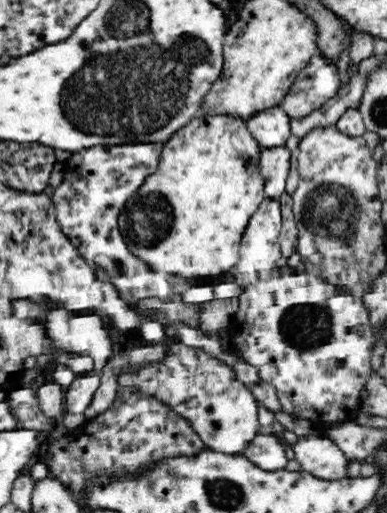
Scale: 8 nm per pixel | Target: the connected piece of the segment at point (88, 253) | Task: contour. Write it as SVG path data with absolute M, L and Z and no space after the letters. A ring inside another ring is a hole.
M163 143L96 145L71 153L64 162L62 183L51 195L57 224L78 249L81 257L93 268L99 281L117 286L119 294L130 304L138 299L157 297L161 303L201 304L218 299L238 297L244 288L237 285L230 272L205 279L185 278L172 273L162 274L133 254L118 225L118 217L128 199L151 173L157 171ZM63 199L69 207L63 207Z

